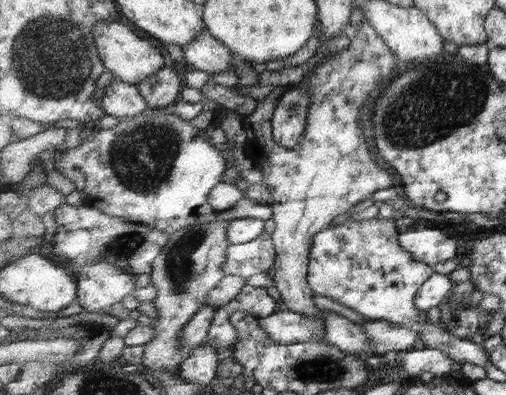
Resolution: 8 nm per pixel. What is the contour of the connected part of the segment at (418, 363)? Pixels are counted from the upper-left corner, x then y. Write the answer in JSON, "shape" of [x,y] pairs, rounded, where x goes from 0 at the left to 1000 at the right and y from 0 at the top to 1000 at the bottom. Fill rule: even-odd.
{"shape":[[[840,884],[806,886],[796,909],[796,934],[810,957],[828,959],[832,944],[848,939],[872,954],[883,954],[895,939],[899,909],[891,909],[877,889],[870,884]]]}

